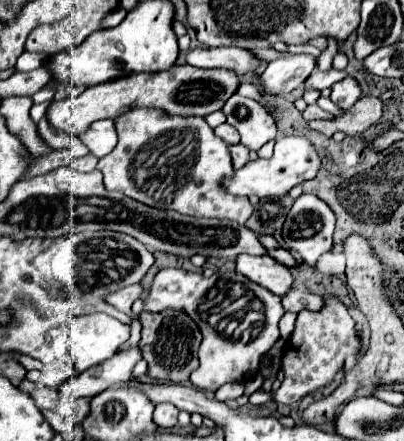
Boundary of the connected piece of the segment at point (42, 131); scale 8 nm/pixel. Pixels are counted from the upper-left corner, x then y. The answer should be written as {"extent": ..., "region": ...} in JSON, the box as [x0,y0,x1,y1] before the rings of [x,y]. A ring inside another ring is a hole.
{"extent":[37,116,89,158],"region":[[[43,116],[37,124],[37,134],[39,138],[45,142],[45,146],[49,146],[51,150],[63,150],[63,148],[71,148],[75,158],[83,158],[89,154],[89,150],[85,150],[83,144],[77,142],[77,138],[73,134],[65,134],[63,130],[57,130],[49,124],[47,116]]]}

